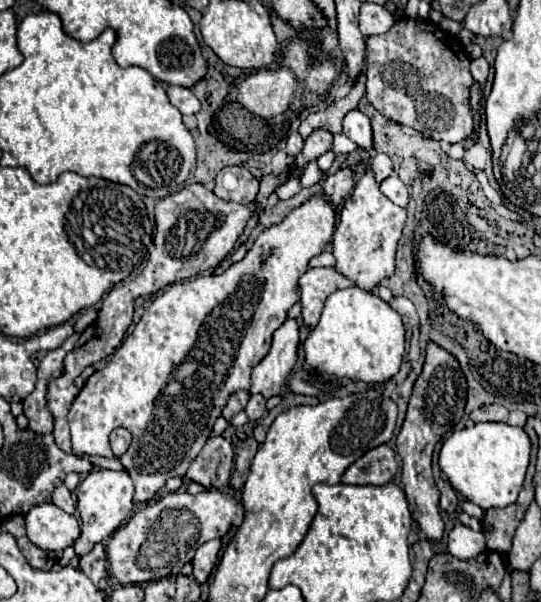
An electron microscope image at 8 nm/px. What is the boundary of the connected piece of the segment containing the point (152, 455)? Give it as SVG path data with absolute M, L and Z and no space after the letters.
M324 193L310 197L304 205L290 211L282 223L262 231L246 257L222 275L194 277L166 287L168 291L160 291L106 367L96 371L74 399L68 413L74 455L86 453L114 459L108 437L112 429L126 427L132 435L132 443L118 461L134 481L134 503L154 499L170 477L184 477L210 437L214 421L222 415L226 399L230 399L234 391L250 389L252 369L266 357L272 333L286 321L290 307L300 299L298 279L308 271L310 259L320 255L332 239L334 225L334 205Z

